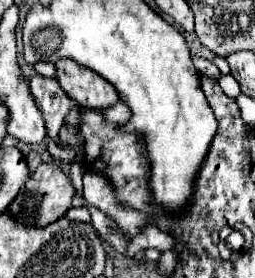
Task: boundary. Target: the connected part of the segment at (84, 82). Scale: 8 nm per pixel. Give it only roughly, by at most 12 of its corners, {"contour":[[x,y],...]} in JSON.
{"contour":[[59,59],[57,81],[79,107],[107,109],[119,101],[95,71]]}

